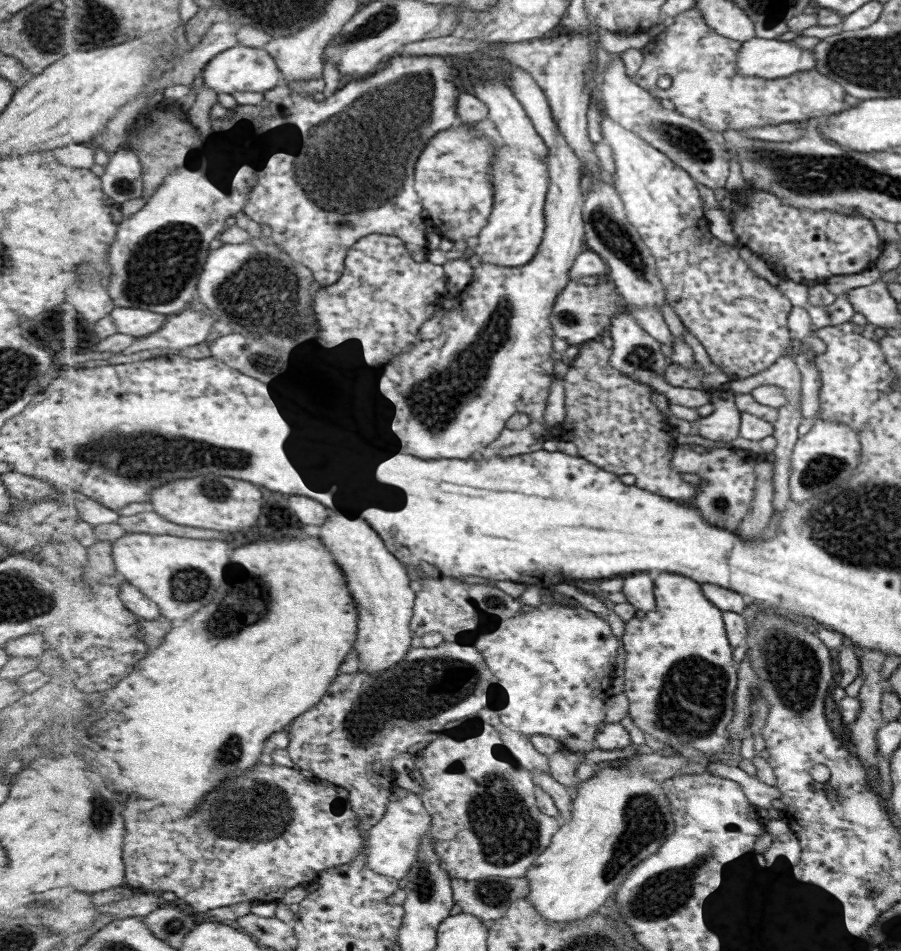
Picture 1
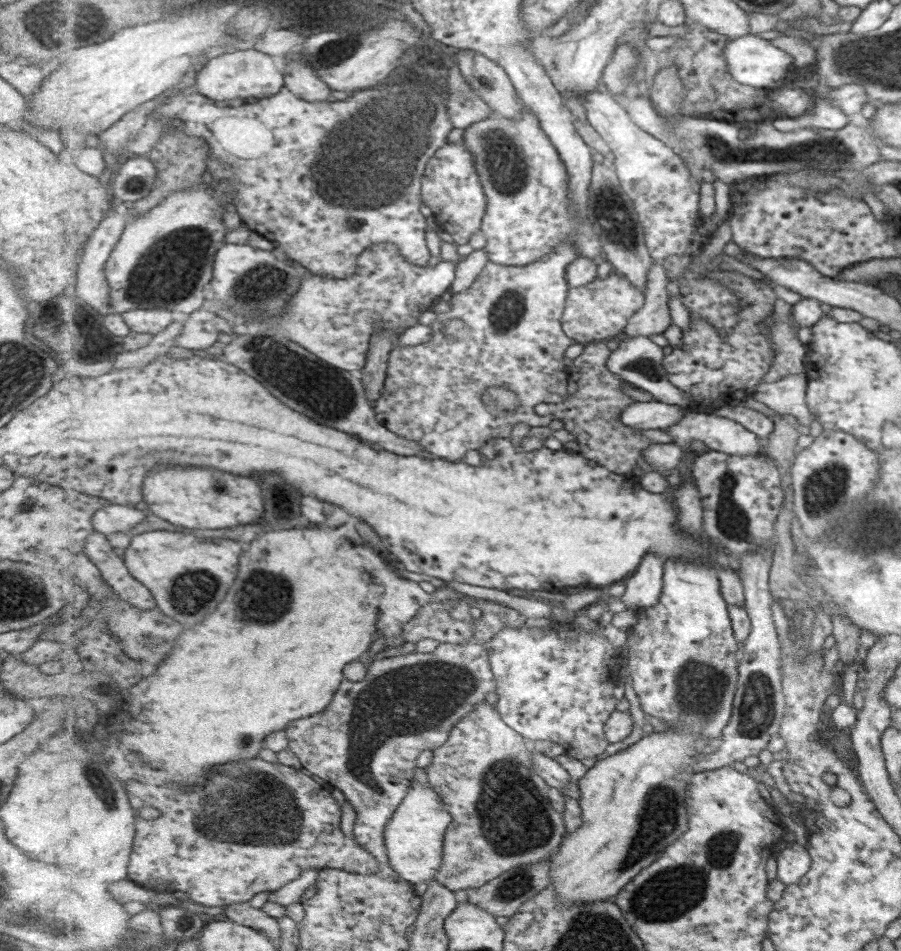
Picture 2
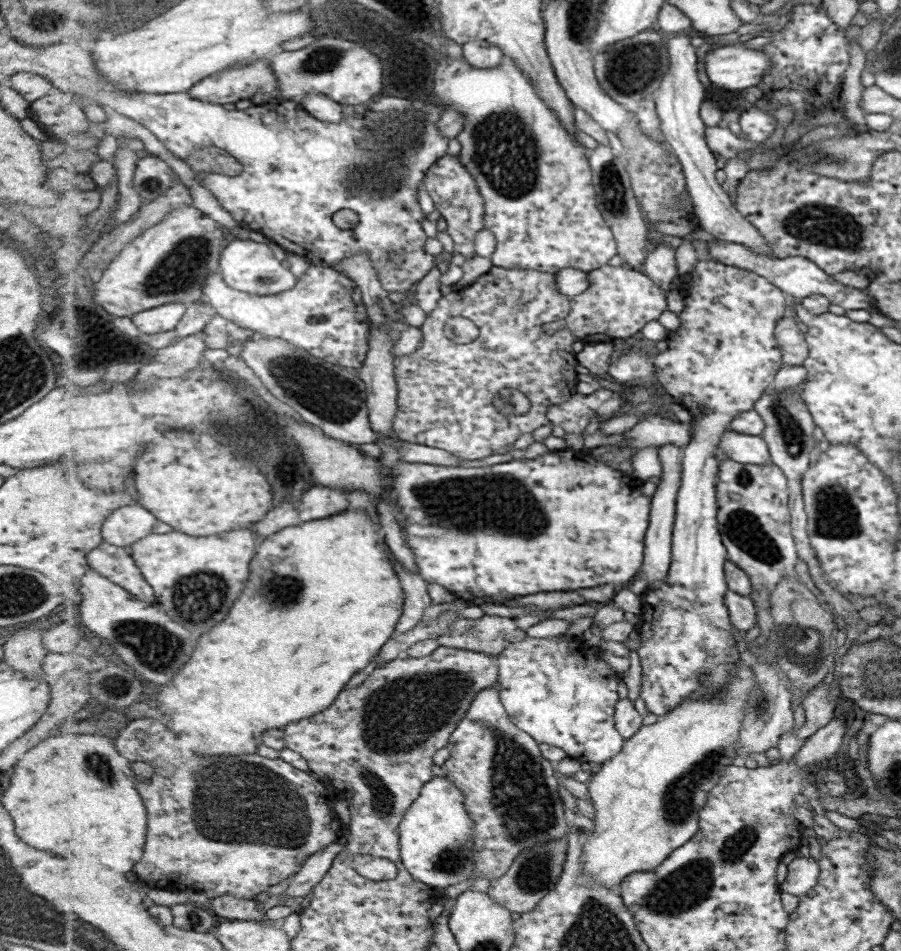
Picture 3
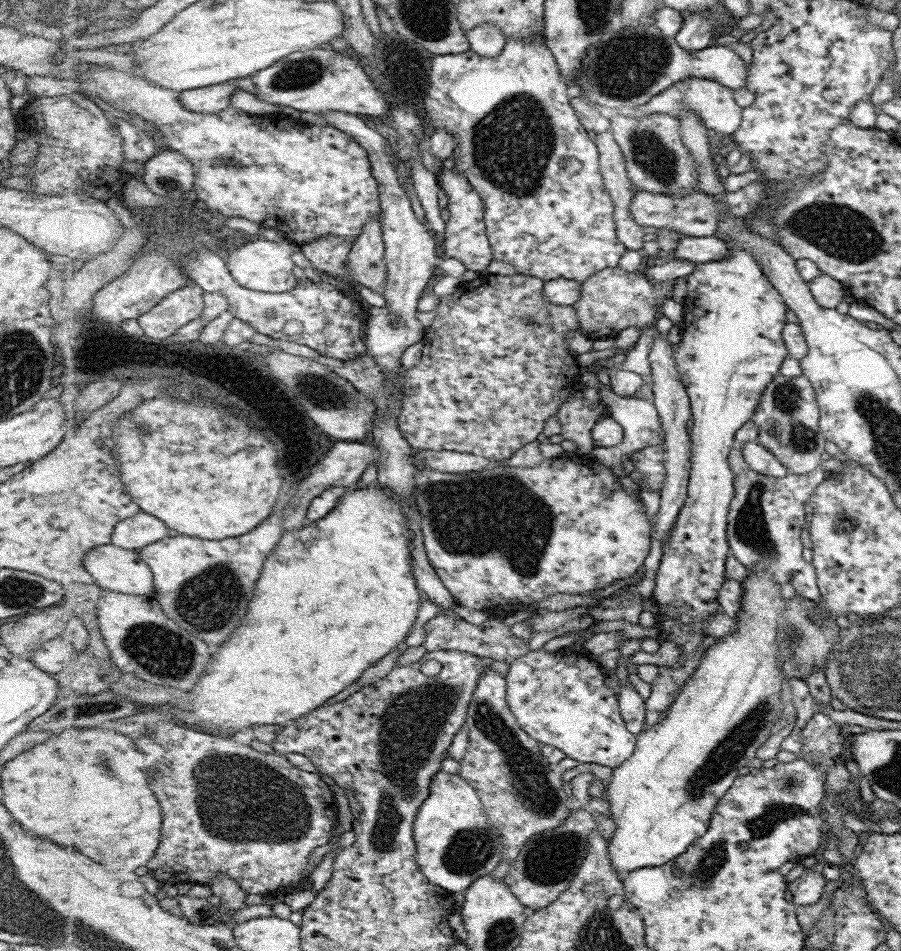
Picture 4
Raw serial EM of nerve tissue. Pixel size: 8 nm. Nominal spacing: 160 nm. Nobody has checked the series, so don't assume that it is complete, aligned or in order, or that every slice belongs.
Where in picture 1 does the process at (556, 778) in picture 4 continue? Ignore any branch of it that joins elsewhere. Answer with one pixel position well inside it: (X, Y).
(487, 823)

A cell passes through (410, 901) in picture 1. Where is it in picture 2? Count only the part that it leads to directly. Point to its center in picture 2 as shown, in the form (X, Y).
(430, 949)

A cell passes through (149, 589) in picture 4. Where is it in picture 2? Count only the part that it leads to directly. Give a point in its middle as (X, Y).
(114, 569)

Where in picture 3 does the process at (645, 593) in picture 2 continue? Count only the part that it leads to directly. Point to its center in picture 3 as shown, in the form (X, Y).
(659, 555)

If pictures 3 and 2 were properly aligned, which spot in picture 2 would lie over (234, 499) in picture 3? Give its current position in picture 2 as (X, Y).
(234, 499)

